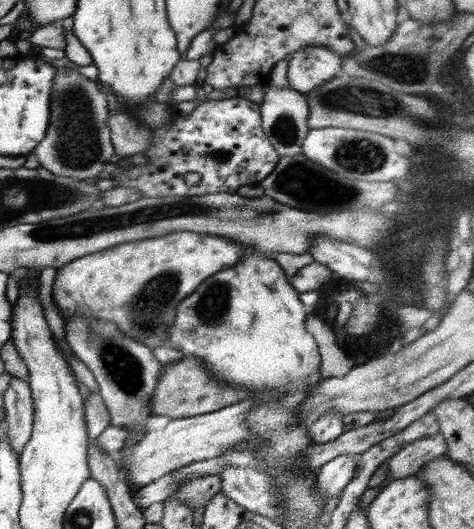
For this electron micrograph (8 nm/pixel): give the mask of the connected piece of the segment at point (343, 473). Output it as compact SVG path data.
M338 455L324 464L315 477L315 487L319 489L319 493L326 499L341 495L354 477L357 459L356 455Z

